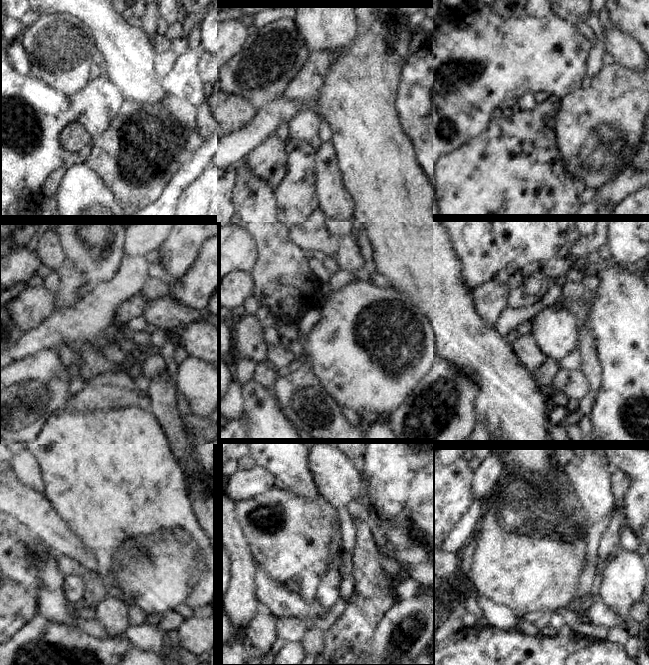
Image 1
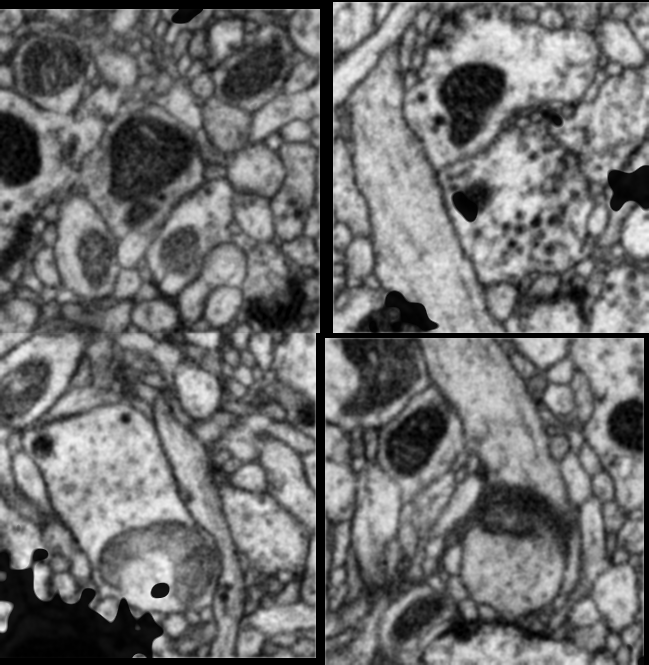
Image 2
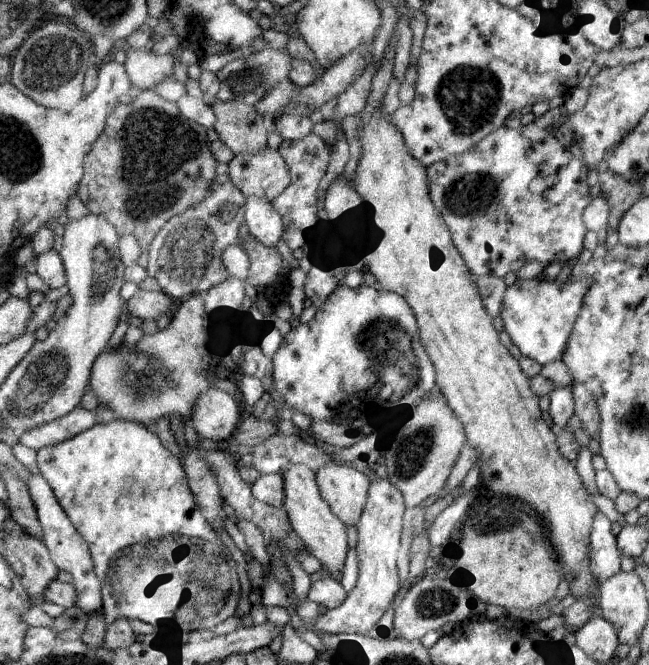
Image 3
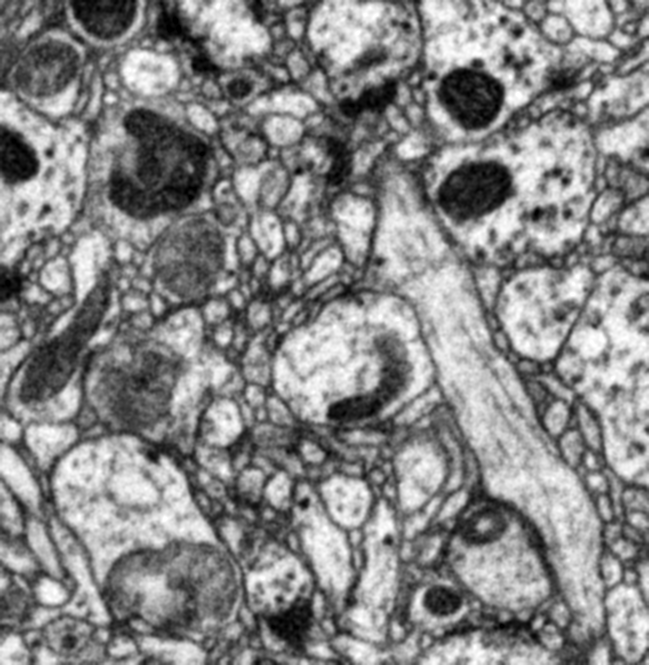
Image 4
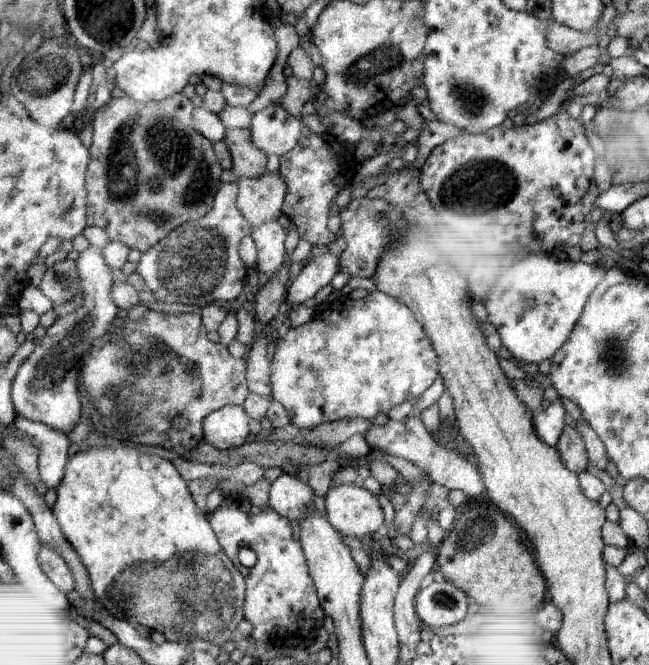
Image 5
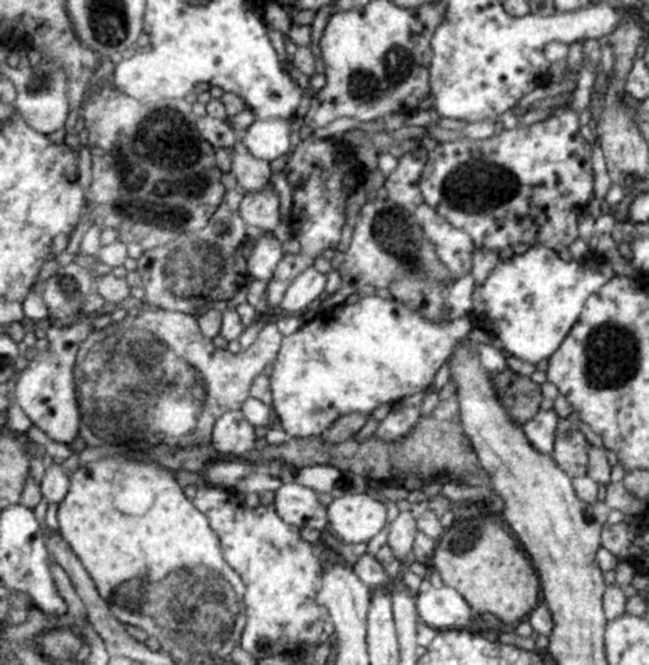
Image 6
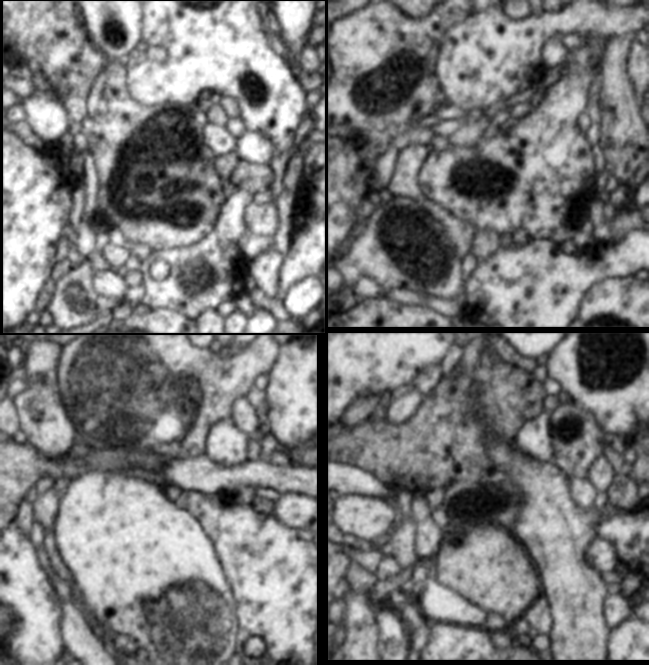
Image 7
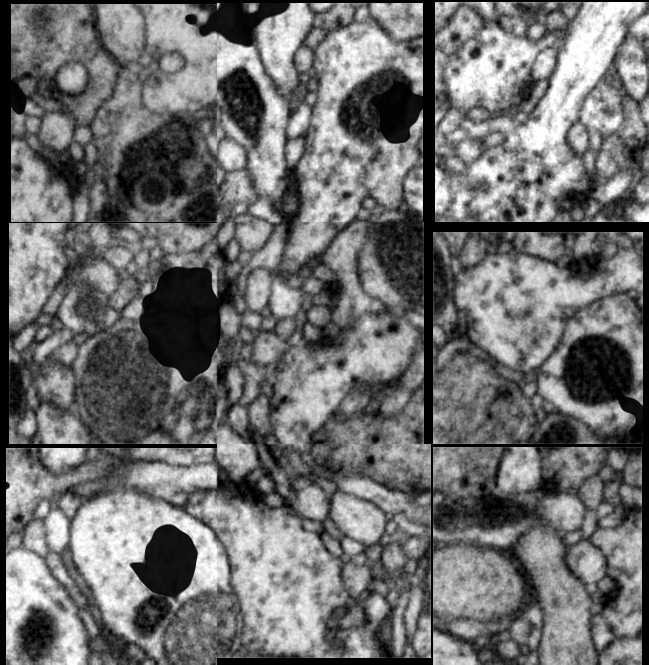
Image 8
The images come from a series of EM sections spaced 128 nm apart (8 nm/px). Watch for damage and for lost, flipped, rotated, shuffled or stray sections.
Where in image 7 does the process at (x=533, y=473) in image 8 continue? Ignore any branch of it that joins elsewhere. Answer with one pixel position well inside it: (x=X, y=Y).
(x=534, y=438)

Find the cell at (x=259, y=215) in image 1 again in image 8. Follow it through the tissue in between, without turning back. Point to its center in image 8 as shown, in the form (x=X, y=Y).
(x=258, y=290)

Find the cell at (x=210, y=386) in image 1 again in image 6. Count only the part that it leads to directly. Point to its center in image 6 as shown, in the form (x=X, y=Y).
(x=233, y=435)

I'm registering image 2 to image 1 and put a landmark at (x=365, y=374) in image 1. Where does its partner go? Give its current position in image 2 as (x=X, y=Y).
(x=354, y=385)

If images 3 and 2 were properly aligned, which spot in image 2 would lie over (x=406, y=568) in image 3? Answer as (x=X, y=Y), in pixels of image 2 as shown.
(x=400, y=573)

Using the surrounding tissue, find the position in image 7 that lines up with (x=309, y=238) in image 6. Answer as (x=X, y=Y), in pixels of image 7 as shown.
(x=311, y=238)

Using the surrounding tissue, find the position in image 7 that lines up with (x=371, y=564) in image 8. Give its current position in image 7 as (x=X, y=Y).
(x=376, y=565)

